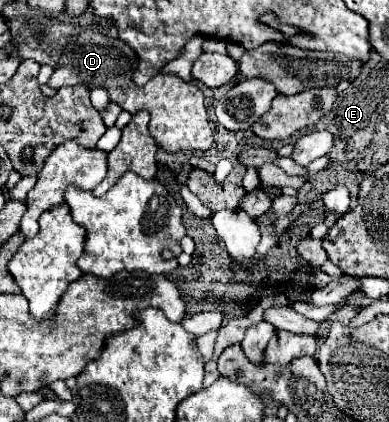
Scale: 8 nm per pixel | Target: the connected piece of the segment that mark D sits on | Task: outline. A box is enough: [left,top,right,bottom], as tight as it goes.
[49,27,213,153]

